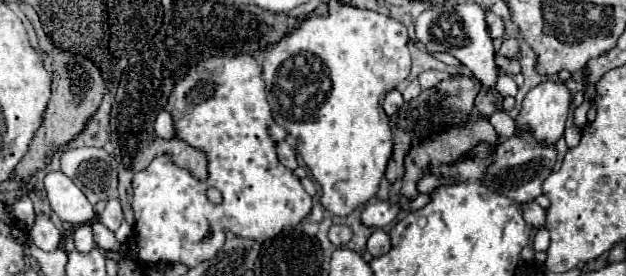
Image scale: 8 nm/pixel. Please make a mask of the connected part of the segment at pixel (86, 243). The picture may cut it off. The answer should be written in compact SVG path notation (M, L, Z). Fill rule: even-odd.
M84 223L84 225L78 225L74 229L74 245L78 251L82 253L88 253L90 249L94 249L94 241L92 241L92 229L90 229L90 223Z

